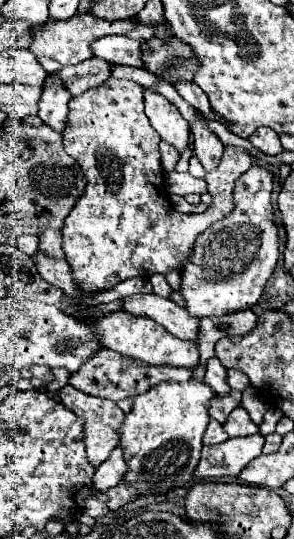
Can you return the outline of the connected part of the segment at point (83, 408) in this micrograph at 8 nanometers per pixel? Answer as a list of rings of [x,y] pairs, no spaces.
[[[71,385],[59,391],[61,403],[85,419],[85,443],[87,457],[99,467],[119,443],[119,427],[125,421],[125,413],[113,401],[83,395]]]

